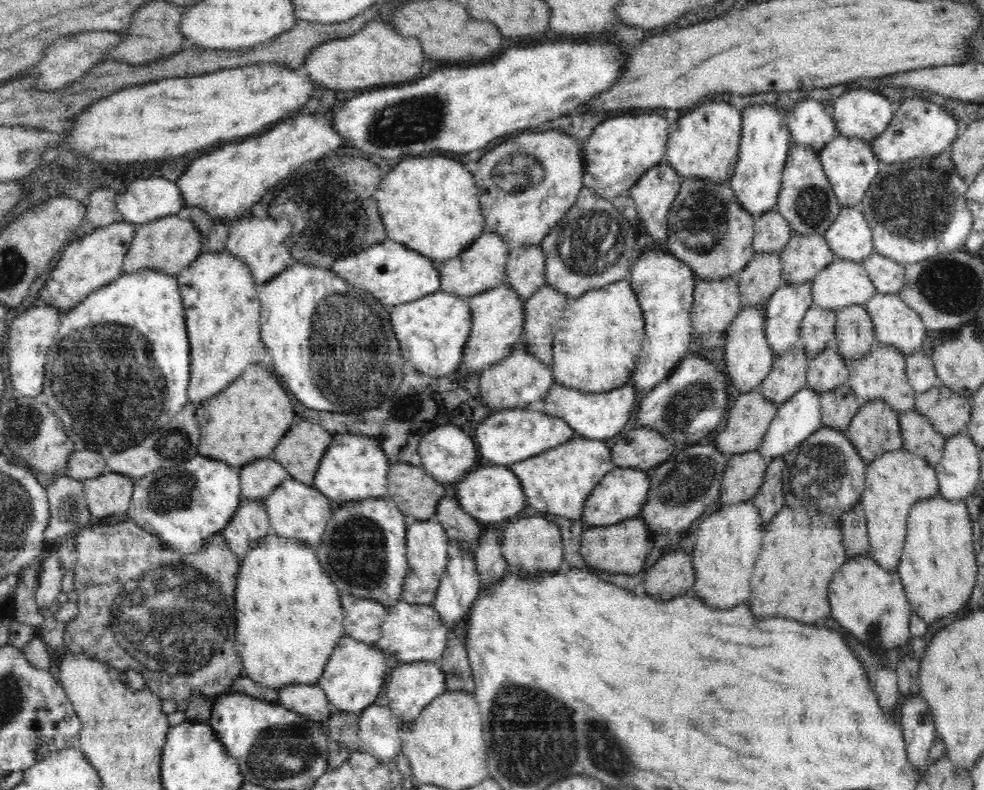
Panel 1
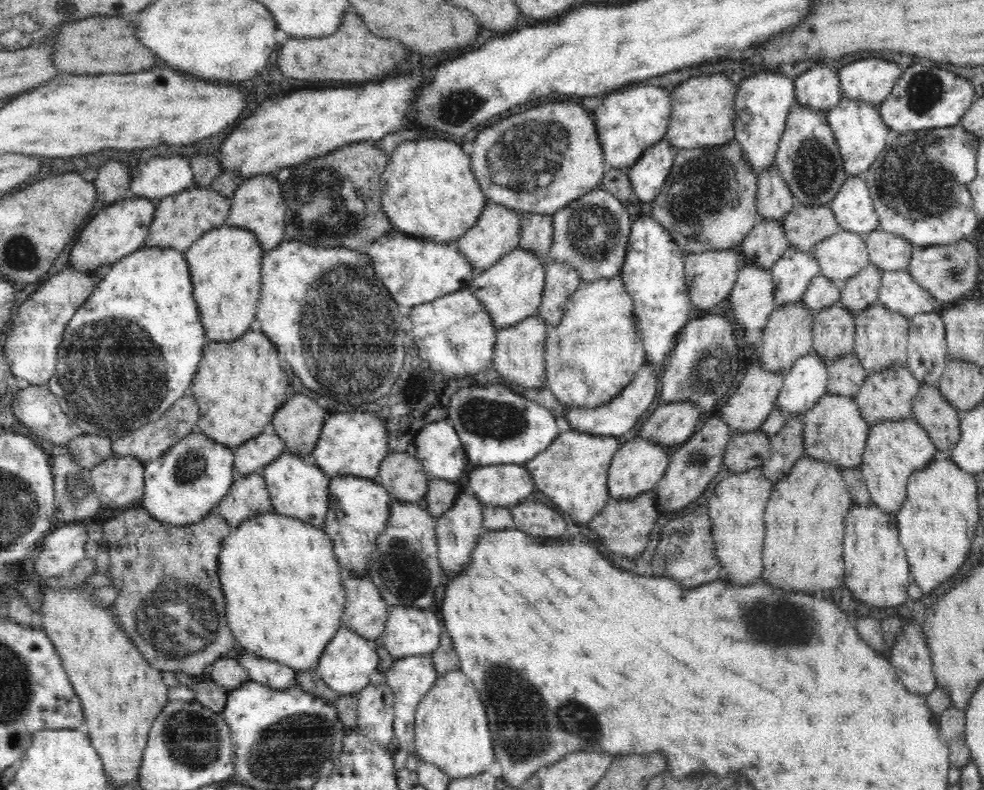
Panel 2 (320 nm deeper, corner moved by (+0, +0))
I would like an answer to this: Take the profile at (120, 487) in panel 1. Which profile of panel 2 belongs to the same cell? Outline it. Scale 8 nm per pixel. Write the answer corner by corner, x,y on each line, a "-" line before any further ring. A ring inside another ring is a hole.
114,455
93,466
90,474
102,508
128,508
143,498
145,465
136,457

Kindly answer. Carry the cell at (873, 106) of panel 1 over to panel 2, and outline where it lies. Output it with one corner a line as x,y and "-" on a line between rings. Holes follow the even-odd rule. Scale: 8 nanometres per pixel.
862,58
839,70
840,90
843,97
878,107
893,91
903,72
896,62
880,58

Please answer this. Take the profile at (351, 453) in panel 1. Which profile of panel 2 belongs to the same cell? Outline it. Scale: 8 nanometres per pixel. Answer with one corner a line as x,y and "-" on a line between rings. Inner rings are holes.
334,412
325,421
310,459
330,478
336,475
354,475
375,480
381,462
388,452
390,450
386,426
374,414

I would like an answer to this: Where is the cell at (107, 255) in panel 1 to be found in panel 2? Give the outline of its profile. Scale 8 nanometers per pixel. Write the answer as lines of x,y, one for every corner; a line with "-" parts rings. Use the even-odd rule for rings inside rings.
134,196
100,207
72,247
70,267
80,272
105,270
127,254
144,247
156,207
156,201

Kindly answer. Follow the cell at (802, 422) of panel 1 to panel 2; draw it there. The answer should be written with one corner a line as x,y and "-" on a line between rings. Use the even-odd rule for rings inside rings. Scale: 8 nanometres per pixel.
810,352
794,361
794,366
785,372
784,383
776,400
782,411
804,414
812,408
828,390
828,363

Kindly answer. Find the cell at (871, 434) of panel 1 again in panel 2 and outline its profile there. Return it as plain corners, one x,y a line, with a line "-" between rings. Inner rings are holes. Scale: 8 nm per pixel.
892,364
882,372
871,373
852,399
858,403
860,413
869,427
885,422
902,422
911,418
912,402
921,386
908,367
903,368
900,364

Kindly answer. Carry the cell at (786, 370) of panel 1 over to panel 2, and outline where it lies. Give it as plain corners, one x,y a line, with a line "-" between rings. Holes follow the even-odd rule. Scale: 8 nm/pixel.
802,301
782,305
773,310
763,328
762,351
759,352
760,364
769,372
786,372
794,366
794,361
813,350
814,311

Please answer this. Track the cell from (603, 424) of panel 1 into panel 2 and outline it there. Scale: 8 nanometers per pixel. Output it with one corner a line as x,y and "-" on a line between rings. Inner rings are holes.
645,361
641,368
634,374
631,382
624,388
621,394
618,394
610,402
606,402
596,408
566,408
565,419
570,424
570,429
578,432
590,433
600,436
622,437
628,433
631,428
636,426
636,422
654,402
658,394
658,379
660,378
659,367
655,367
650,362

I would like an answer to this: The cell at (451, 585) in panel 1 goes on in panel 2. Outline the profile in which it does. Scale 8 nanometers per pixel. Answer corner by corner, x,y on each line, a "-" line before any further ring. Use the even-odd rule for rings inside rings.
464,491
456,498
452,505
436,524
436,540
439,563
446,574
458,574
466,564
470,562
471,554
477,545
480,535
483,534
483,506
477,497
470,492

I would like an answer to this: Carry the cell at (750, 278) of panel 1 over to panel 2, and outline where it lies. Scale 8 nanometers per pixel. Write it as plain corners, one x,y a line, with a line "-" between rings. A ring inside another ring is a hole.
762,219
752,227
739,245
743,263
758,265
766,270
790,247
780,220

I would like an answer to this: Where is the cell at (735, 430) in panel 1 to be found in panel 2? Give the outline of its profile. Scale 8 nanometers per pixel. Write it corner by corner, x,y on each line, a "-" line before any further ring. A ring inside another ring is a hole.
761,364
750,366
744,374
744,379
736,388
735,395
730,396
728,402
720,408
720,412
722,412
721,420
724,420
729,429
734,432
760,430
770,411
776,407
776,400
783,386
784,376
785,372
769,372

